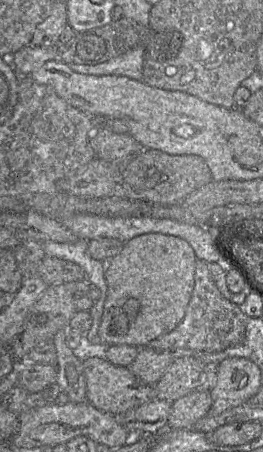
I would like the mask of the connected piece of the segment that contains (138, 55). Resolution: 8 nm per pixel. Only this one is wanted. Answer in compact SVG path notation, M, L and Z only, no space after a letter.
M137 46L125 54L109 61L85 65L67 64L73 71L86 75L122 75L135 80L142 80L145 47Z

